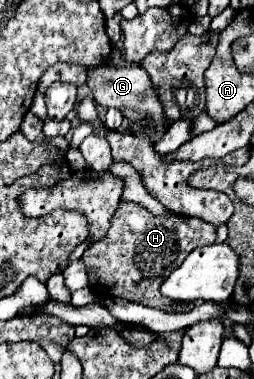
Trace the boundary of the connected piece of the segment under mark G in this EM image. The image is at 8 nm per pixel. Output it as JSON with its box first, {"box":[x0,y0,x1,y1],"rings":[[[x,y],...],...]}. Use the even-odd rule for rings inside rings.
{"box":[87,64,167,140],"rings":[[[129,64],[129,66],[99,66],[99,68],[89,68],[87,70],[87,86],[91,90],[93,100],[107,108],[117,108],[121,110],[121,114],[131,122],[131,132],[135,136],[147,136],[151,140],[161,138],[167,132],[167,122],[163,120],[163,106],[159,104],[159,98],[155,94],[155,90],[151,88],[151,80],[147,76],[147,72],[137,66],[137,64]]]}

